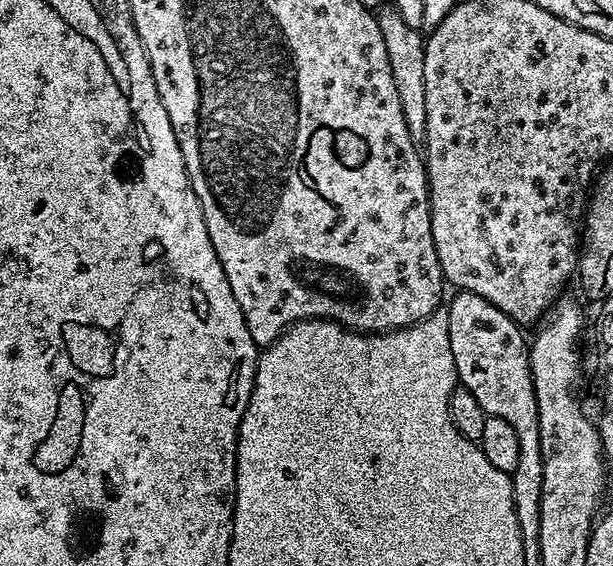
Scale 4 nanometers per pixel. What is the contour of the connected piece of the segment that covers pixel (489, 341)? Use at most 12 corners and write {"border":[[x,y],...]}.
{"border":[[453,292],[461,386],[512,425],[520,517],[544,489],[528,339],[492,301]]}

